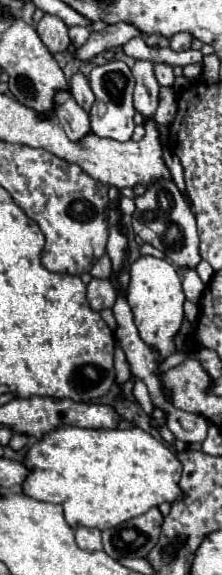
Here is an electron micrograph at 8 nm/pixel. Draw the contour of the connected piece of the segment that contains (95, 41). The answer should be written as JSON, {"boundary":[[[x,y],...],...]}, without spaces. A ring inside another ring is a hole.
{"boundary":[[[126,23],[108,25],[106,29],[92,33],[90,39],[82,47],[74,49],[72,57],[78,59],[78,61],[92,61],[94,57],[98,57],[100,53],[104,53],[112,47],[122,47],[124,43],[128,43],[136,35],[140,35],[140,33],[132,25],[126,25]]]}

